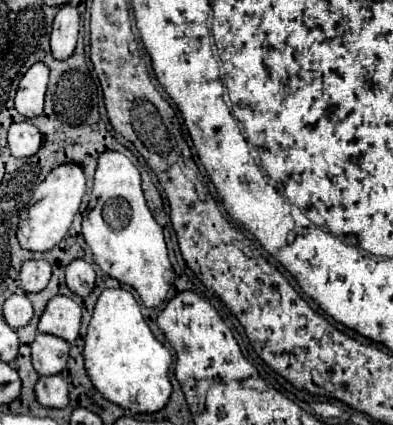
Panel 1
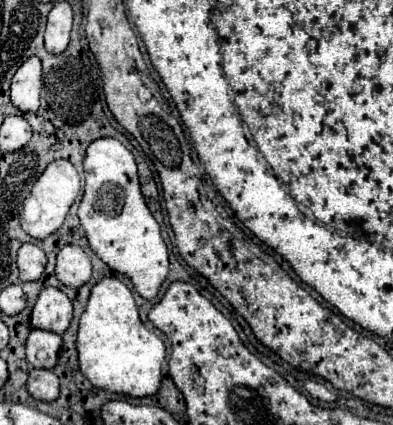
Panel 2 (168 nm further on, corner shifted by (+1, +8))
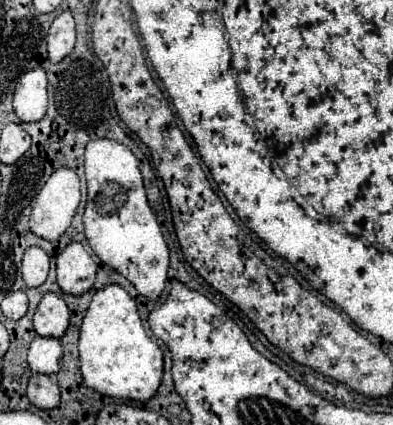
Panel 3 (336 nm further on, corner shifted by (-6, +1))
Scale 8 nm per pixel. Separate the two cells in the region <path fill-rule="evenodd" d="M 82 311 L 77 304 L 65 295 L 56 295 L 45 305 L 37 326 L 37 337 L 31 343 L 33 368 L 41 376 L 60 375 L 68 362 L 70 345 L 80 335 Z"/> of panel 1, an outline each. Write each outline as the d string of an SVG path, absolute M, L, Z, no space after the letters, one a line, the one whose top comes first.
M56 295L45 305L37 330L42 334L57 336L71 344L80 335L81 320L80 304L69 296Z
M37 333L31 343L33 368L41 376L60 375L68 362L70 342L51 334Z

